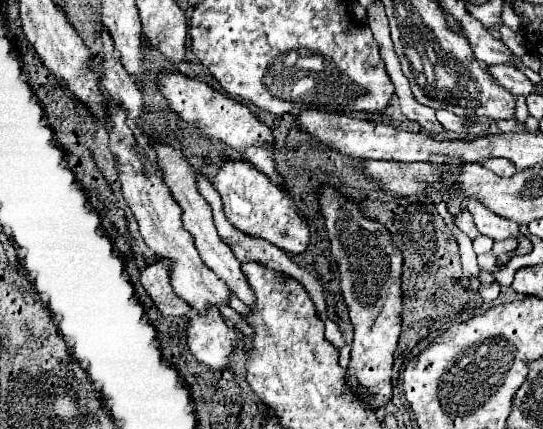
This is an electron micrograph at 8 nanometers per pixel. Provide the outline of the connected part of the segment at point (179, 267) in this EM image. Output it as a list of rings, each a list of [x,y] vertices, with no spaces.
[[[108,99],[108,109],[110,109],[112,125],[108,125],[106,129],[110,133],[110,151],[116,159],[124,199],[130,205],[138,225],[140,225],[140,235],[146,241],[146,245],[150,249],[154,249],[158,257],[172,261],[170,277],[172,277],[172,287],[174,287],[176,295],[182,297],[200,315],[206,313],[208,307],[218,307],[222,303],[230,303],[232,291],[228,289],[228,285],[222,279],[218,279],[210,269],[206,269],[206,265],[202,265],[198,251],[194,249],[194,239],[190,237],[190,233],[186,229],[182,229],[182,209],[178,209],[178,203],[174,201],[170,189],[166,189],[166,183],[156,173],[154,165],[148,163],[148,167],[144,171],[144,165],[136,157],[138,149],[136,149],[134,135],[132,135],[130,127],[126,125],[126,113],[120,109],[118,101],[114,101],[114,99]]]

